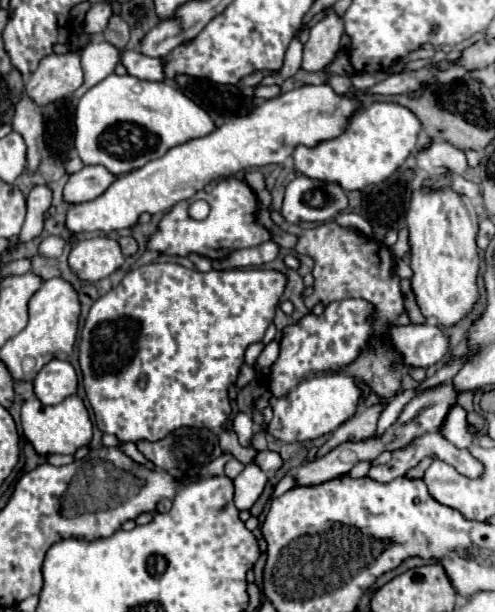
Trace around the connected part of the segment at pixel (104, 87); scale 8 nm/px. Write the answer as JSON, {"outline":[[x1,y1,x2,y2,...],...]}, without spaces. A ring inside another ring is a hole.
{"outline":[[110,74,92,86,74,112,76,152,84,164,100,164,114,176,138,170,150,160,164,156,170,148,214,130,210,116,182,92,166,82,148,82,130,74],[152,136,158,138,154,144]]}

